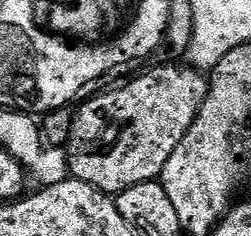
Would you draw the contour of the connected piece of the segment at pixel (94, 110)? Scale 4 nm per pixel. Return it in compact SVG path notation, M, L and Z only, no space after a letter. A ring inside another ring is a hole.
M159 65L108 93L89 98L77 109L71 137L65 146L69 173L74 180L89 183L105 194L118 195L137 183L162 178L165 163L169 163L169 155L173 155L177 143L185 139L185 131L189 131L209 84L208 78L200 70L183 65Z

